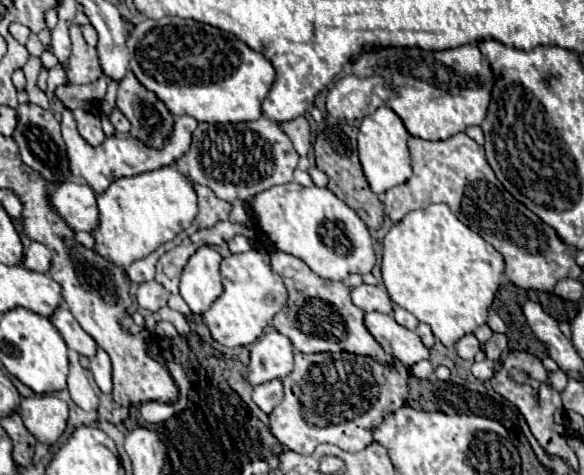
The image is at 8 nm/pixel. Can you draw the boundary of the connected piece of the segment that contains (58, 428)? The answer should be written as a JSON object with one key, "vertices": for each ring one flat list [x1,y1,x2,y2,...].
{"vertices":[[43,394,23,398,19,412,25,428,41,442,55,442,67,426,67,404,57,396]]}

